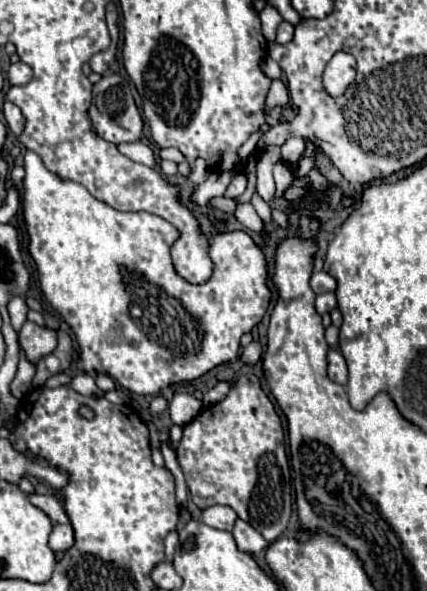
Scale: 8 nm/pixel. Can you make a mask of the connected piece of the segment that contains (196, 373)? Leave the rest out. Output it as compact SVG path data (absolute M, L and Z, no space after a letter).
M28 150L28 154L24 154L24 218L26 218L26 228L28 228L28 236L30 236L30 254L36 260L38 266L38 276L40 276L40 286L42 292L46 296L46 300L52 304L52 308L56 308L56 312L66 320L66 324L70 326L70 330L76 336L78 348L80 348L80 358L78 358L78 370L82 372L106 372L108 376L112 376L114 380L118 380L124 388L128 388L134 394L158 394L162 388L168 388L170 384L178 384L178 382L192 382L200 376L204 376L206 372L210 372L214 366L224 364L224 362L232 362L238 358L238 348L240 348L240 336L250 332L266 314L270 300L272 300L272 292L268 288L268 262L266 256L262 252L260 246L256 246L256 242L244 232L244 230L234 230L234 232L220 232L214 236L208 236L208 256L214 262L214 270L208 282L204 284L192 284L188 280L184 280L174 264L172 264L172 256L170 256L170 248L174 246L174 242L180 238L180 232L174 224L166 222L164 218L156 216L156 214L148 214L148 212L118 212L114 208L110 208L108 204L96 200L82 184L70 182L70 180L62 180L56 174L50 174L40 156L32 150Z

